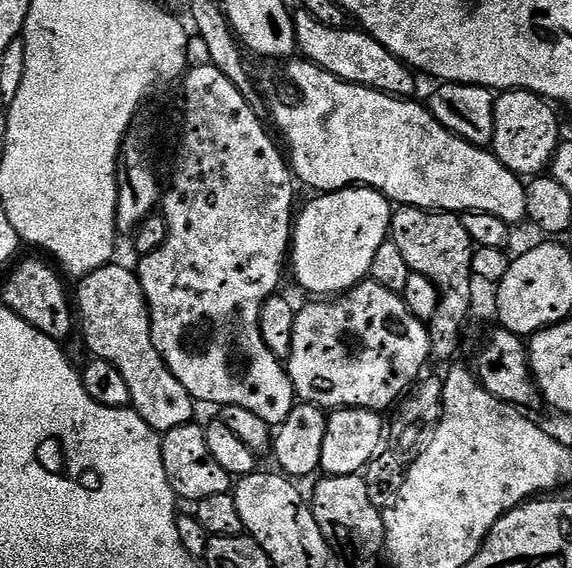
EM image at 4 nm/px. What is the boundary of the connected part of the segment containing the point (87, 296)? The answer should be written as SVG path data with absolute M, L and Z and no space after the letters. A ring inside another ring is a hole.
M109 264L85 274L79 279L77 286L80 287L77 288L76 294L74 290L74 306L78 311L78 322L79 325L80 322L84 325L84 342L92 349L91 353L95 357L114 364L114 368L122 372L122 377L126 379L126 388L130 388L131 409L135 410L138 416L142 416L142 420L146 420L150 428L154 428L157 432L167 432L179 426L187 426L193 421L194 399L170 372L170 368L164 363L154 344L152 317L148 315L148 302L142 292L139 273L135 269L127 270L124 266L116 265Z

